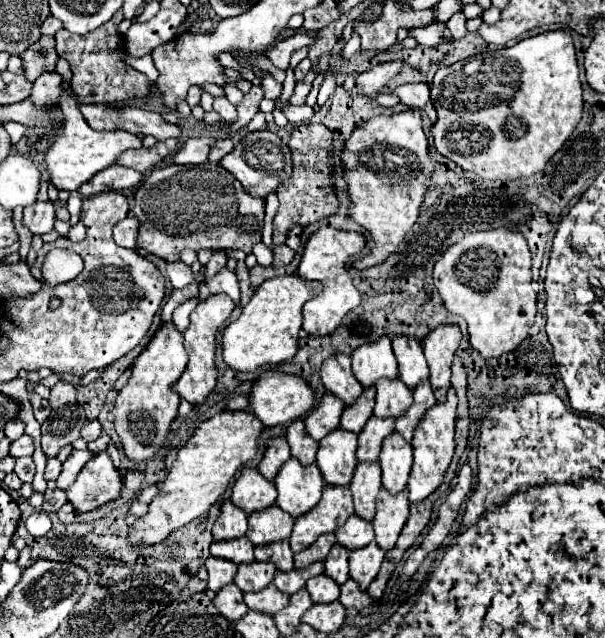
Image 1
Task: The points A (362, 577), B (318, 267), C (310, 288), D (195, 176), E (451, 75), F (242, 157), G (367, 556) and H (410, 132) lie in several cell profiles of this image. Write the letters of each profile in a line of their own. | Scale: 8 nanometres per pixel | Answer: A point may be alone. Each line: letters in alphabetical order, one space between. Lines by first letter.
A G
B
C
D
E
F
H

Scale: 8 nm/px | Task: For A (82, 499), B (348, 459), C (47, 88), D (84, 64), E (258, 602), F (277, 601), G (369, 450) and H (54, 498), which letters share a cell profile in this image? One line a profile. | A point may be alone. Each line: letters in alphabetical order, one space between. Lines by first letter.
A
B
C
D
E F
G
H

